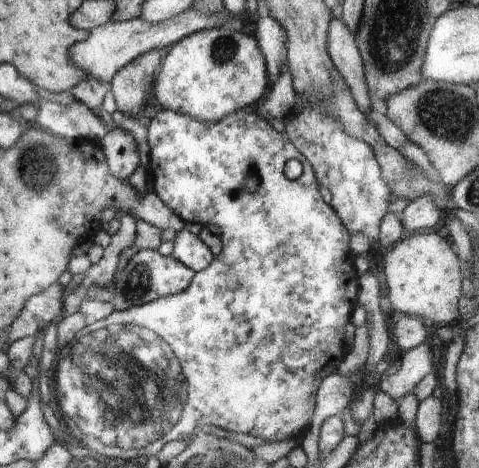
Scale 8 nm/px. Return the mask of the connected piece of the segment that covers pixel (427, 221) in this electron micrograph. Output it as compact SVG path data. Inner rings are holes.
M420 196L413 199L402 211L400 222L404 228L404 235L418 233L420 230L434 228L434 224L444 216L444 210L436 206L434 198Z

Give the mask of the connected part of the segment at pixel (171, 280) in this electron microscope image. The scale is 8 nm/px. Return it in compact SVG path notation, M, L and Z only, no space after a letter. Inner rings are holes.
M140 250L126 264L126 268L118 272L115 278L114 298L111 300L116 310L141 307L162 296L184 292L192 282L195 272L174 256L164 256L156 250Z

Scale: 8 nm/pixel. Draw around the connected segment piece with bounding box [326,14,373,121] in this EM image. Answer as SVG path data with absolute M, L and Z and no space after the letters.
M334 15L330 28L328 28L328 54L338 72L344 78L358 108L367 116L369 121L370 114L373 109L371 108L370 94L366 84L365 72L363 70L363 60L358 50L355 40L355 34L348 30L343 20Z

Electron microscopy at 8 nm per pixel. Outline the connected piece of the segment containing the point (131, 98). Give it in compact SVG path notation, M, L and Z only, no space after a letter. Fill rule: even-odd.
M160 49L152 50L138 56L112 77L112 94L122 113L134 116L144 108L156 78L154 70L160 70L160 62Z

